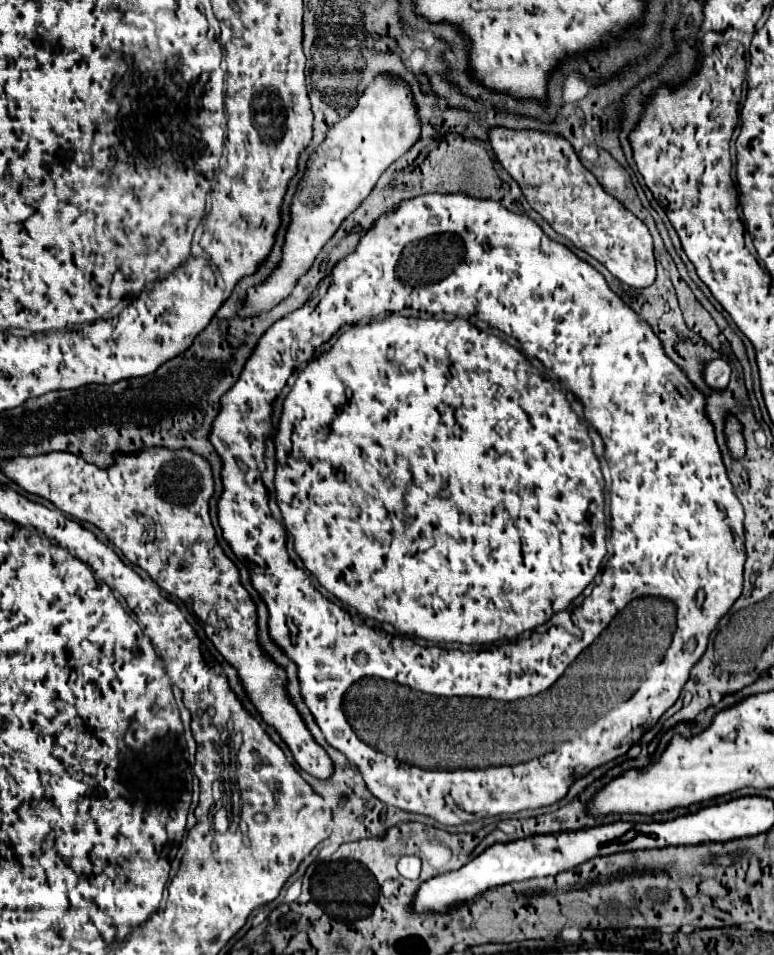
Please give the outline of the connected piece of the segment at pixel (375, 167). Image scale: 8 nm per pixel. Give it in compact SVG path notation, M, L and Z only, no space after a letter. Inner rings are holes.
M378 75L364 89L350 115L328 131L324 143L310 157L292 203L292 223L286 233L280 267L264 285L250 289L246 315L264 313L290 295L298 277L308 271L340 223L370 195L380 175L420 139L420 131L422 123L410 85L396 75Z

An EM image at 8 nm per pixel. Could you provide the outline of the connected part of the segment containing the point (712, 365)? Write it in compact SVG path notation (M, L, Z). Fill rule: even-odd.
M712 359L702 367L702 379L712 391L724 391L730 381L730 365L724 359Z

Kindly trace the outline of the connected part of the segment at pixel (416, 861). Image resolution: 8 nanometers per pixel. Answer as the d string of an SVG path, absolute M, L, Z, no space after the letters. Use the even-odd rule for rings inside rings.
M403 856L398 861L398 871L406 879L418 879L421 870L421 860L416 856Z

